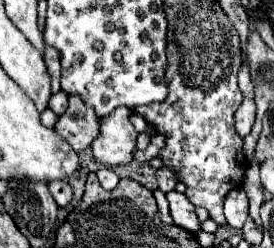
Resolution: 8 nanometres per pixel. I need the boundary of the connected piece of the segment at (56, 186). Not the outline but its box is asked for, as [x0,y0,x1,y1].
[49,181,73,207]

